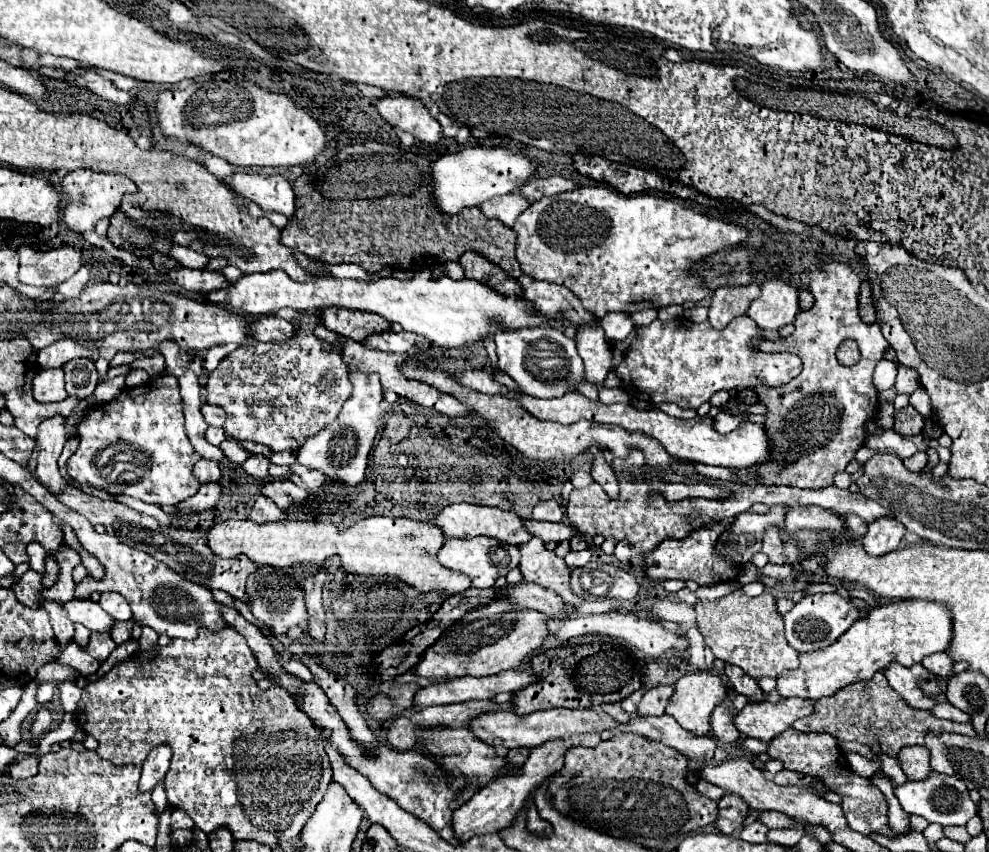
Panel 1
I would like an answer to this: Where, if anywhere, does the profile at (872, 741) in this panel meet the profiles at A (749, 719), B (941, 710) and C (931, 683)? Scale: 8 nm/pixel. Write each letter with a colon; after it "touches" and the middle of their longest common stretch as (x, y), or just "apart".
A: touches (805, 716)
B: touches (946, 719)
C: touches (900, 694)

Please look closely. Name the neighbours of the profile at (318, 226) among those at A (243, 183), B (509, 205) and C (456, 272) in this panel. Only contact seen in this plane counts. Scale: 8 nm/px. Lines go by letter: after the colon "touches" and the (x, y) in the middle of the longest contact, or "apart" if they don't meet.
A: touches (295, 202)
B: touches (494, 217)
C: touches (450, 260)

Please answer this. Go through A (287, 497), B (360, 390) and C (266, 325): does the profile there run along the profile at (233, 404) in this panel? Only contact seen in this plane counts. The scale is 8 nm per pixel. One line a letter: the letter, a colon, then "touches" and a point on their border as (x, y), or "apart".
A: apart
B: touches (338, 413)
C: touches (289, 340)

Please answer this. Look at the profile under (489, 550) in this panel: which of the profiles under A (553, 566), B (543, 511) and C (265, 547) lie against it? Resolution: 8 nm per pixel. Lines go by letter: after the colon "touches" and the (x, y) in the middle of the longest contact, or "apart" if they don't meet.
A: touches (519, 555)
B: apart
C: touches (451, 568)

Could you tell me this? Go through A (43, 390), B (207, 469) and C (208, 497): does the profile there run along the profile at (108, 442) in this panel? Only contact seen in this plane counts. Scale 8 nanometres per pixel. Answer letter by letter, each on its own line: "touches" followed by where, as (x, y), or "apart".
A: apart
B: touches (194, 473)
C: touches (190, 496)

